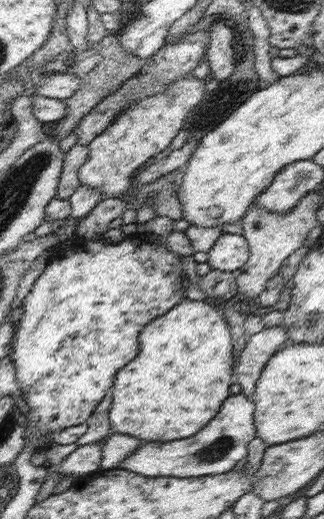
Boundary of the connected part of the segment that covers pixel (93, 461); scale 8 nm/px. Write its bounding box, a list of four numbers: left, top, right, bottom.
[57,437,107,477]

